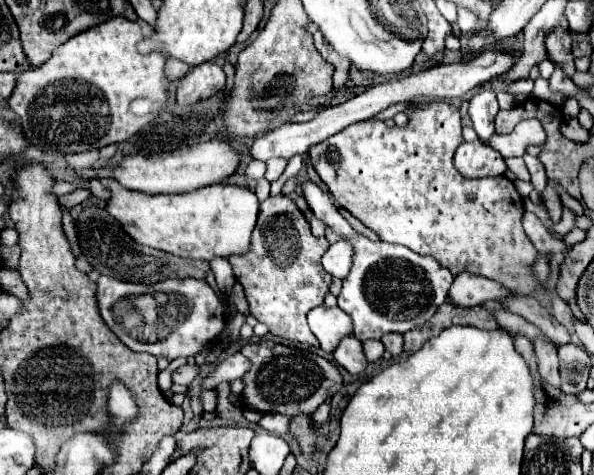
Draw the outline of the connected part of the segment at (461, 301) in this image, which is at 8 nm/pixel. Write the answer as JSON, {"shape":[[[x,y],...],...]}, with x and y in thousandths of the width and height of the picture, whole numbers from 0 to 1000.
{"shape":[[[781,571],[764,583],[764,596],[761,596],[754,621],[774,646],[801,646],[815,634],[852,625],[852,621],[859,621],[859,613],[852,604],[842,604],[842,596],[835,596],[828,587],[788,579]]]}

